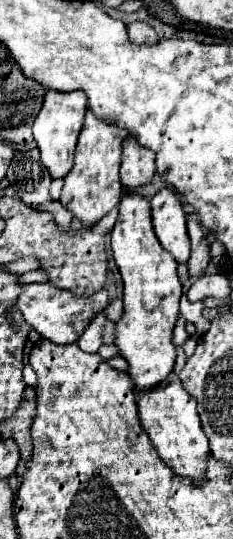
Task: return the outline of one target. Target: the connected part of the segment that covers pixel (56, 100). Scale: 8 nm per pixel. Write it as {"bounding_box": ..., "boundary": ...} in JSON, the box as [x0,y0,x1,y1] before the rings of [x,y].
{"bounding_box":[34,90,86,178],"boundary":[[[48,90],[44,98],[44,106],[34,122],[34,140],[40,150],[42,164],[48,168],[50,176],[64,178],[68,170],[74,164],[74,150],[76,150],[76,140],[84,124],[84,114],[86,114],[86,94],[84,92],[54,92]]]}

